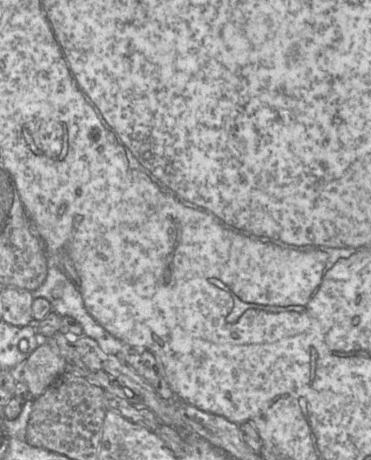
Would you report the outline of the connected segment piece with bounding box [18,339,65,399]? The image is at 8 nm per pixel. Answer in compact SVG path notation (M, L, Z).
M41 339L40 345L20 367L18 376L27 385L34 399L41 396L63 372L64 362L57 348L46 339Z

